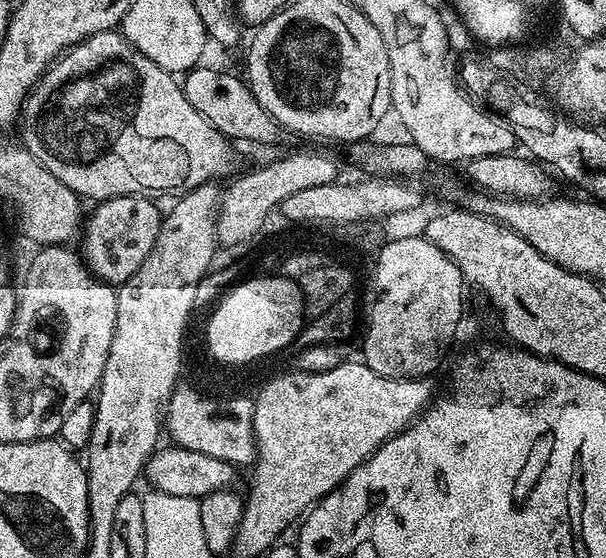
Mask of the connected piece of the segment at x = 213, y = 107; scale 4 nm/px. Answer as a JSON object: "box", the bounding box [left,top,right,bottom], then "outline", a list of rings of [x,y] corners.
{"box":[182,66,282,144],"outline":[[[197,66],[183,77],[182,87],[186,102],[233,142],[249,140],[252,144],[272,144],[282,135],[282,129],[268,111],[254,98],[251,88],[243,79],[231,76],[228,72],[219,72],[216,68]]]}

